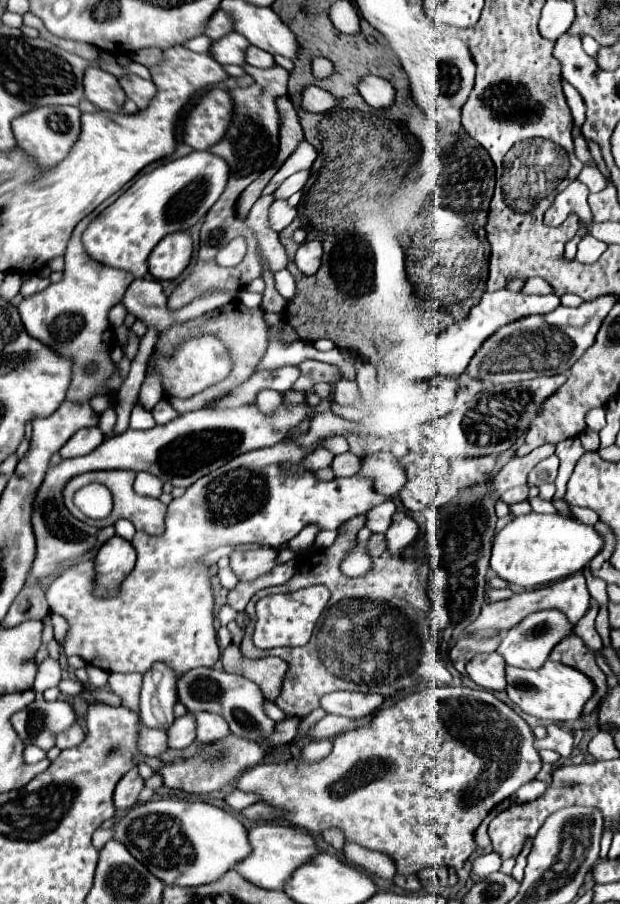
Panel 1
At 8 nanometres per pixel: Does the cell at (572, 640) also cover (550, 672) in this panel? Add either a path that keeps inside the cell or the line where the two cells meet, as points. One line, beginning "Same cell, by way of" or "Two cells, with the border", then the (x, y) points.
Two cells, with the border (548, 660), (563, 662), (565, 665), (576, 667), (585, 675), (592, 677), (593, 683), (596, 685), (596, 693), (585, 705), (584, 715)

